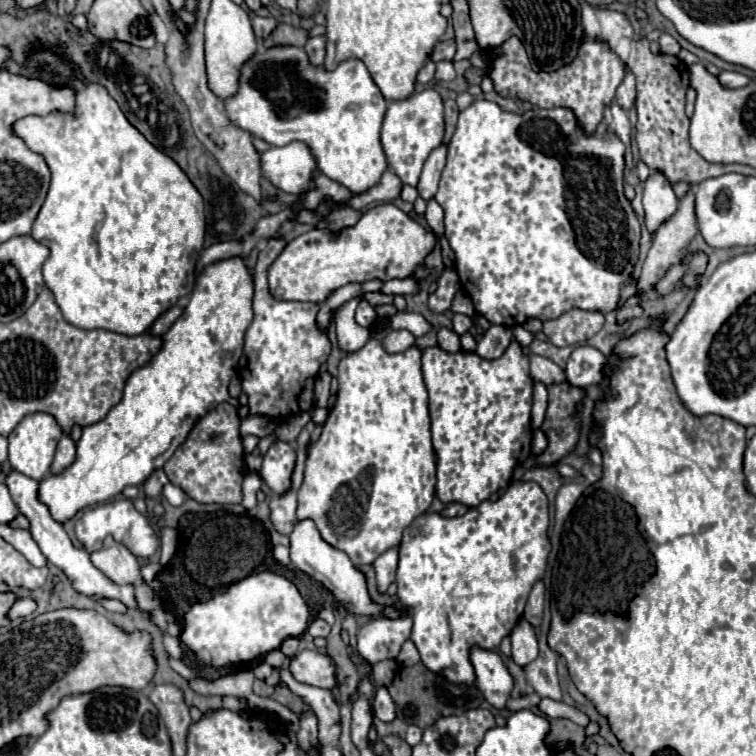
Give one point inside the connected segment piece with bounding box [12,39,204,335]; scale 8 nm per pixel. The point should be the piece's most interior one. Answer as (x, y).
(124, 225)

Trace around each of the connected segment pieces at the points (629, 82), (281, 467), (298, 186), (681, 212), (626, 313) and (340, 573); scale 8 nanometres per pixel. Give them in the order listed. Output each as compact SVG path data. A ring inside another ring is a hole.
M626 67L626 73L624 73L624 79L622 83L618 85L616 89L616 101L620 107L624 109L630 109L634 105L634 99L636 99L636 87L634 87L634 73Z
M274 441L262 461L260 475L274 495L282 495L290 489L290 475L294 471L296 451L286 441Z
M294 141L284 147L270 147L264 151L260 155L260 169L274 187L300 195L304 189L312 187L316 161L304 143Z
M690 189L680 201L676 213L658 227L658 235L648 251L648 257L638 279L638 291L652 289L672 263L680 263L690 239L698 233L694 213L694 191Z
M636 295L630 297L630 299L626 301L626 305L620 309L620 313L618 313L618 321L630 319L630 317L640 317L640 315L642 315L642 309L640 309L638 305L640 305L640 303L638 303L638 297L636 297Z
M302 519L302 521L296 521L292 525L292 531L290 531L290 561L296 569L308 573L312 579L320 581L326 589L330 589L334 593L334 597L344 603L348 607L350 613L360 613L360 615L388 615L388 617L396 617L396 611L402 611L402 609L396 609L396 607L378 607L376 603L372 603L370 595L368 595L368 589L366 589L366 579L360 571L356 571L356 567L352 565L352 561L348 559L348 555L332 545L328 545L318 527L312 523L312 519Z

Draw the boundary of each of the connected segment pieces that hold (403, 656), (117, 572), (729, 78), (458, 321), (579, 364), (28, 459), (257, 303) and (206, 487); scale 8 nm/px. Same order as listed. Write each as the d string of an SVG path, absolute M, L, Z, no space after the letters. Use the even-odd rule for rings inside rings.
M406 641L406 643L402 645L396 661L398 661L400 665L414 665L414 663L418 663L418 661L420 661L420 653L418 653L416 645L414 645L412 641Z
M112 537L104 539L104 547L100 551L90 553L90 559L114 583L134 587L142 585L138 559L124 545L116 543Z
M722 71L722 73L718 75L718 79L720 79L720 83L722 83L724 87L730 87L730 89L736 89L736 87L744 87L744 85L748 85L748 83L752 81L748 75L742 75L742 73L734 73L734 71Z
M460 313L454 315L452 323L454 323L454 331L456 331L458 335L464 335L464 333L472 327L472 319L470 319L468 315L460 315Z
M590 345L576 347L566 365L566 379L574 387L598 385L604 379L602 375L604 363L606 363L606 357L598 349Z
M34 413L34 415L28 415L24 417L18 427L10 433L8 437L8 443L10 443L10 453L8 453L8 461L10 465L20 471L22 475L28 475L30 479L44 479L50 471L50 465L52 465L52 459L54 459L54 451L56 451L56 445L62 437L62 431L56 423L56 419L48 413Z
M270 239L260 251L254 271L254 321L246 331L244 353L238 363L242 377L242 389L248 395L250 415L294 415L300 411L312 411L314 379L326 357L330 355L330 341L316 323L316 303L276 301L268 291L266 271L270 263L284 249L282 239Z
M220 403L216 409L198 419L188 439L174 451L174 455L164 465L164 473L168 475L170 483L182 487L192 499L200 503L240 503L244 465L240 459L244 459L244 449L238 427L240 417L230 403Z

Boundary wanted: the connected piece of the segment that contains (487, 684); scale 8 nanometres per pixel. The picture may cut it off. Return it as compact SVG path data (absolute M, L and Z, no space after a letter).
M478 645L470 647L470 663L476 675L476 687L484 695L484 699L496 707L504 709L506 699L514 687L512 675L504 667L500 655L496 651L482 649Z

